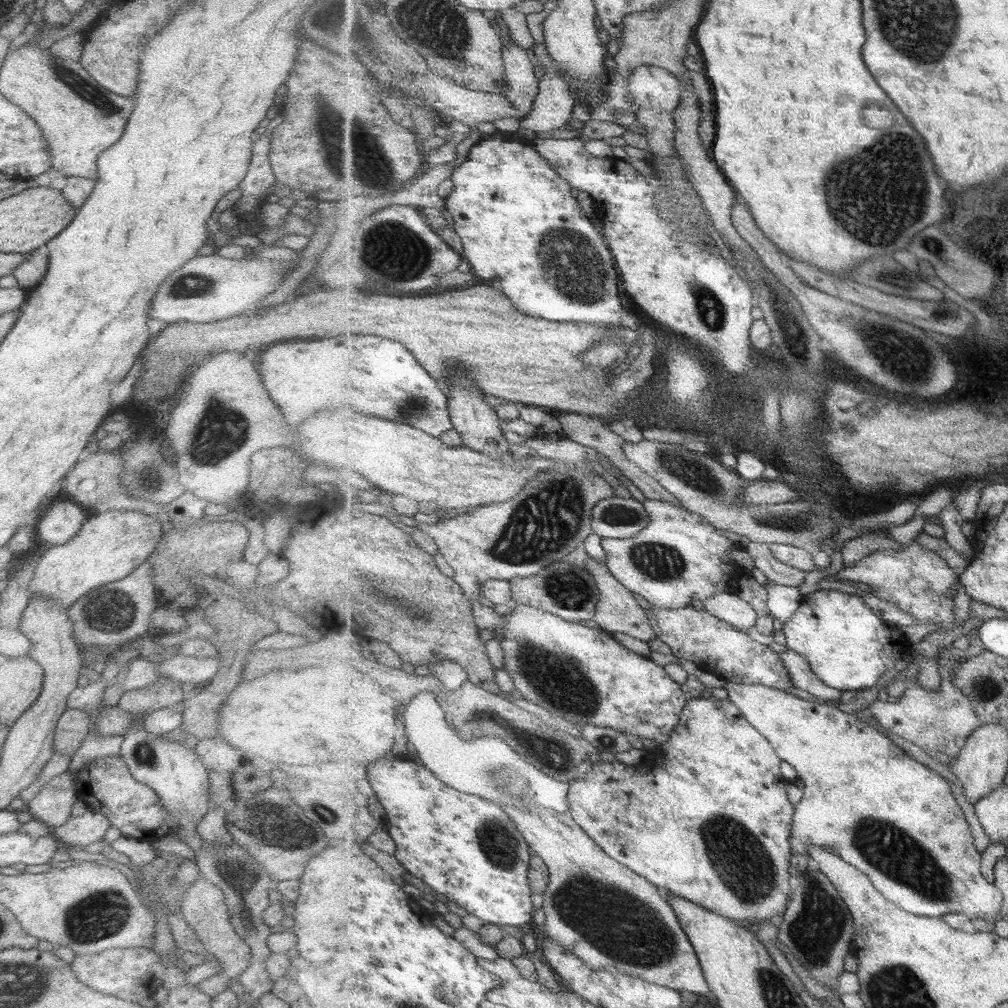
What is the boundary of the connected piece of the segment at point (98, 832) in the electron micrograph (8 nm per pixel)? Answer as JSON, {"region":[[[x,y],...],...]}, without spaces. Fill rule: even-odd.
{"region":[[[86,809],[80,816],[71,817],[52,828],[52,835],[65,847],[82,848],[104,839],[111,822],[104,814]]]}

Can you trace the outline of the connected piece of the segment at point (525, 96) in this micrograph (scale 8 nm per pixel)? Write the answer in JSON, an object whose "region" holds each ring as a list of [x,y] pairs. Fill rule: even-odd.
{"region":[[[510,36],[510,42],[503,48],[508,75],[508,93],[504,93],[517,109],[530,114],[541,92],[541,83],[536,78],[536,66],[520,43]]]}

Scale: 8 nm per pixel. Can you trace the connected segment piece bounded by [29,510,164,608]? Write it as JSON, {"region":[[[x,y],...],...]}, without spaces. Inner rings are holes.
{"region":[[[112,510],[92,516],[70,542],[52,545],[44,551],[30,581],[31,598],[34,595],[50,597],[69,608],[89,590],[116,582],[138,569],[153,554],[163,533],[157,517],[142,512]]]}

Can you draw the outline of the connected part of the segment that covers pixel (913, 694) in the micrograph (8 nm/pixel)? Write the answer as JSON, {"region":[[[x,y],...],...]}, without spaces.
{"region":[[[940,649],[938,661],[943,679],[938,690],[927,689],[916,682],[895,704],[877,701],[869,707],[874,718],[886,729],[911,740],[949,766],[952,766],[953,760],[961,755],[971,734],[984,724],[979,712],[975,710],[975,703],[964,689],[955,683],[957,668],[964,659],[966,658],[952,653],[946,654],[945,649]]]}

